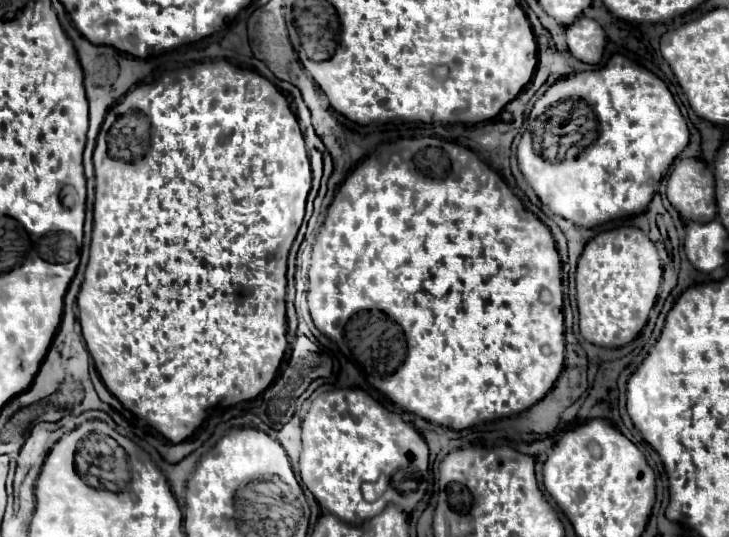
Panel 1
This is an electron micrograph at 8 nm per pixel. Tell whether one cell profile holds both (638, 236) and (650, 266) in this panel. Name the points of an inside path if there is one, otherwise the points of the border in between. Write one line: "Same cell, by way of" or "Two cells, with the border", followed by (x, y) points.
Same cell, by way of (643, 251)

